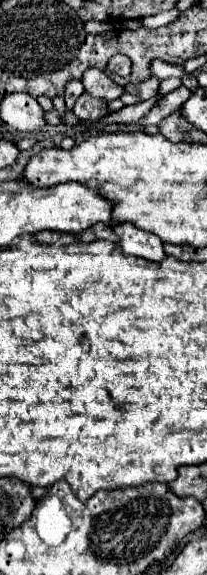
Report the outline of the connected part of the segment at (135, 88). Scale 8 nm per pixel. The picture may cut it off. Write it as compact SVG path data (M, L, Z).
M148 77L144 81L138 81L138 83L128 83L124 89L132 95L138 95L140 99L150 99L158 93L158 87L160 87L160 79L158 77Z

